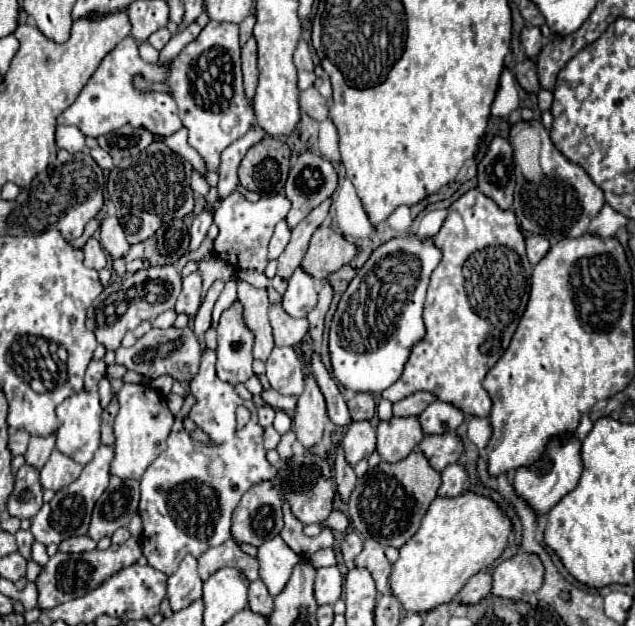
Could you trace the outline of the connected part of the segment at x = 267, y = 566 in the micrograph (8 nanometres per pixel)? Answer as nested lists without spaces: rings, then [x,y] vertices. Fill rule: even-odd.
[[[276,536],[258,548],[258,562],[260,580],[266,584],[270,596],[278,596],[290,580],[294,566],[302,562],[302,556],[290,550],[288,544]]]

